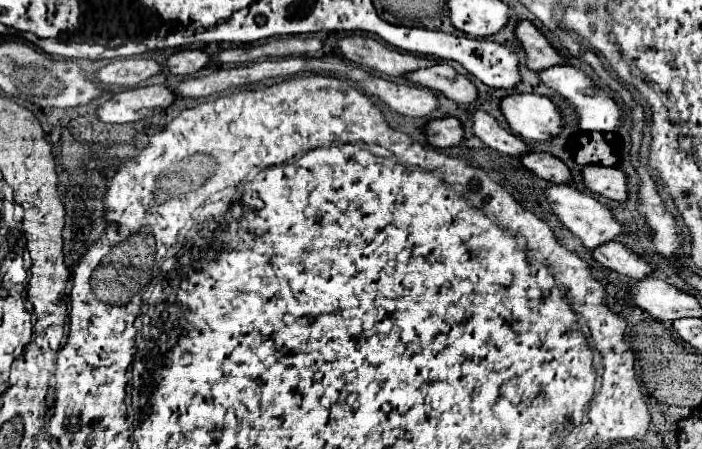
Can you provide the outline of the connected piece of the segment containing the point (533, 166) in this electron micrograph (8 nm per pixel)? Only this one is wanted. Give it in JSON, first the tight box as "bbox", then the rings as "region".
{"bbox":[521,151,571,185],"region":[[[533,151],[529,153],[529,157],[521,157],[521,163],[533,171],[537,177],[549,181],[549,183],[555,183],[555,185],[571,185],[571,171],[569,167],[549,155],[549,153],[539,153],[539,151]]]}

